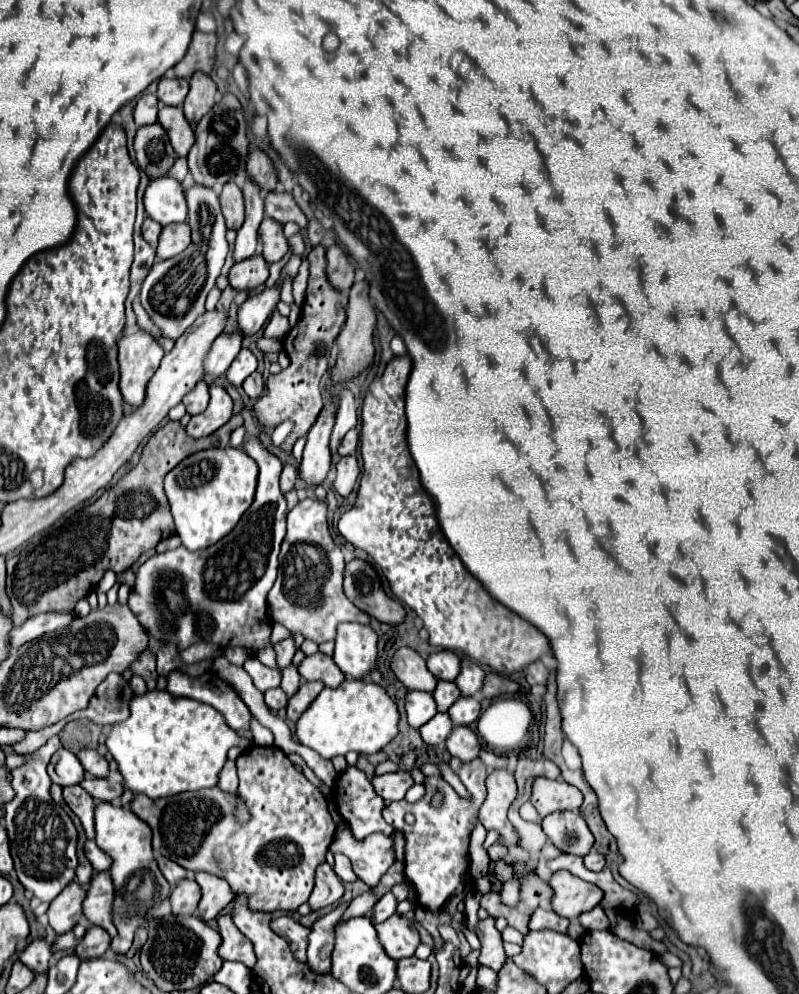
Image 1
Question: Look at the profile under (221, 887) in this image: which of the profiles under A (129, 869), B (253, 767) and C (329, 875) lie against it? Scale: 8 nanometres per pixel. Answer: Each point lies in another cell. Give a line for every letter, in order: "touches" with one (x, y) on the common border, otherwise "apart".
A: apart
B: touches (218, 877)
C: apart

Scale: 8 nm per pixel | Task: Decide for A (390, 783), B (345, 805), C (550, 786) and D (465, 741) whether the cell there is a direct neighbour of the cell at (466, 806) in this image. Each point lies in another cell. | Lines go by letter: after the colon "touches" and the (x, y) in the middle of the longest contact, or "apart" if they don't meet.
A: touches (395, 800)
B: touches (386, 820)
C: apart
D: touches (464, 761)

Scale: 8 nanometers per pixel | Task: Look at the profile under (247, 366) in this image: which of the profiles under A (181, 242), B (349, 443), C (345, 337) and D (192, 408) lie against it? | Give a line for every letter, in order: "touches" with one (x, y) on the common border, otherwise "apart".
A: apart
B: apart
C: apart
D: apart

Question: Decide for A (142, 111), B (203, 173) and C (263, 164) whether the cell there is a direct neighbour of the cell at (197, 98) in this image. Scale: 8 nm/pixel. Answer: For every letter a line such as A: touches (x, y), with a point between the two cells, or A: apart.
A: apart
B: touches (209, 110)
C: apart

